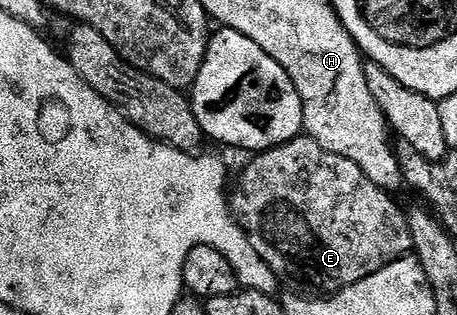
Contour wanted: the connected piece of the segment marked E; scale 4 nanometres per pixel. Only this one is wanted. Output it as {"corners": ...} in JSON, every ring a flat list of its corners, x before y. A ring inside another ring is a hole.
{"corners":[[306,134,252,155,250,159,247,169,239,176,235,193,232,196,230,193,229,208,235,221,245,230,253,250,261,254,280,281,287,283,288,280,299,287,296,289,311,294,334,294,369,278,386,264,392,264,412,251,404,209,399,209,391,201,394,199,377,187,357,162,326,152]]}

